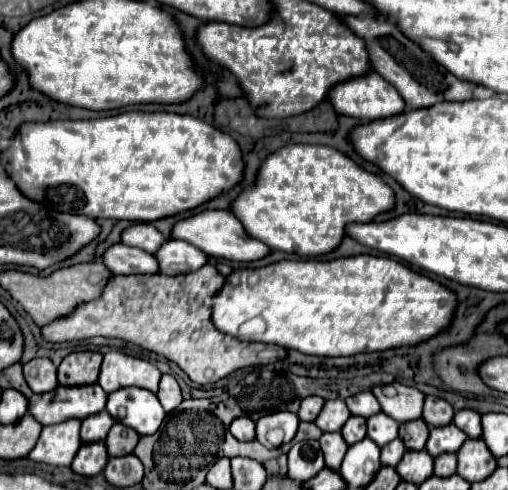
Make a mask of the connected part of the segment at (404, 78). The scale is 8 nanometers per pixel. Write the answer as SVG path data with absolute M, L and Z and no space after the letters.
M340 16L340 20L358 38L364 40L366 50L370 54L372 68L398 90L398 94L406 102L406 108L424 108L424 106L432 106L444 100L458 102L458 100L472 98L474 84L458 80L448 70L434 64L432 58L428 58L414 42L410 42L392 22L376 20L374 16L364 16L364 18L362 16Z

